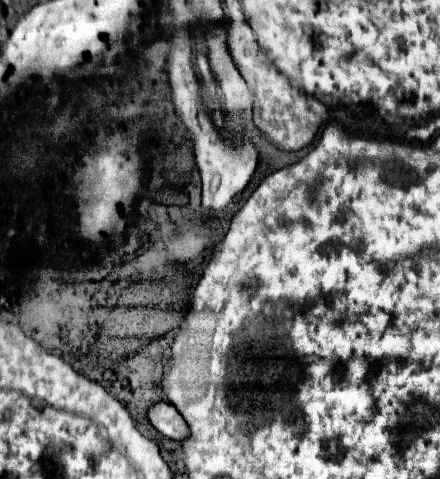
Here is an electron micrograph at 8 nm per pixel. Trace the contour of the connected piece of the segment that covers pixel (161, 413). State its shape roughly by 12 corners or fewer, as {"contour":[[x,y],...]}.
{"contour":[[166,401],[148,407],[148,419],[164,437],[182,441],[184,419]]}

